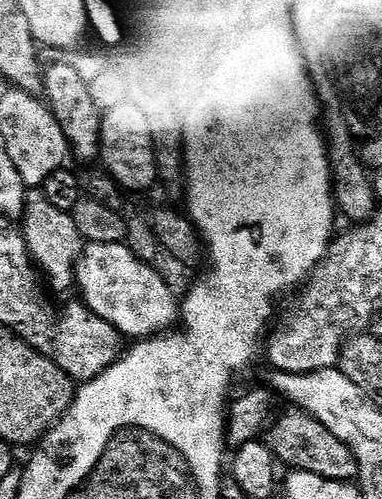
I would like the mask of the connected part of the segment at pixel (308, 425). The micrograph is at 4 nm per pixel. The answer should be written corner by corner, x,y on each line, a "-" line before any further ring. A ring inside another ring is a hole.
301,411
289,412
282,418
279,416
268,429
268,446
275,458
283,466
291,465
289,468
294,471
308,471
333,481
353,482
358,476
358,464
348,445
340,443
340,439
336,439
336,435
332,435
332,431
312,415

